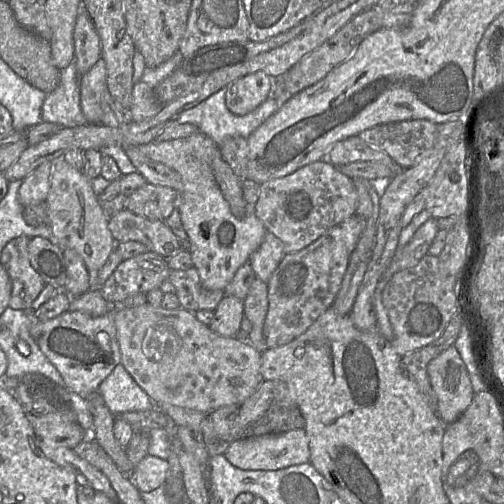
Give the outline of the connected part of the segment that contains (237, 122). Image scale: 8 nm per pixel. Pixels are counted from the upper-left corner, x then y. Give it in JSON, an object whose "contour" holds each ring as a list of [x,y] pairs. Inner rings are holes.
{"contour":[[[223,87],[194,107],[183,110],[177,115],[176,119],[180,123],[196,125],[199,131],[207,135],[219,146],[229,136],[238,135],[248,138],[252,132],[260,127],[279,108],[273,95],[269,95],[263,103],[250,113],[246,115],[235,115],[226,105],[226,87]]]}

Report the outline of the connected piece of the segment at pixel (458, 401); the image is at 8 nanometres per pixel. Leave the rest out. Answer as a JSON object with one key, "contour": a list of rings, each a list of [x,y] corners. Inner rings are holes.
{"contour":[[[452,345],[428,363],[427,373],[437,398],[436,414],[445,425],[450,425],[474,397],[466,365]]]}

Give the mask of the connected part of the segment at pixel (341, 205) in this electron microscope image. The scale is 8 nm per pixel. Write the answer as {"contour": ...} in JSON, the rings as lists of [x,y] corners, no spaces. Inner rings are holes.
{"contour":[[[325,156],[287,176],[262,183],[254,212],[266,230],[281,241],[286,254],[302,250],[330,228],[354,216],[357,202],[352,179],[342,174]]]}

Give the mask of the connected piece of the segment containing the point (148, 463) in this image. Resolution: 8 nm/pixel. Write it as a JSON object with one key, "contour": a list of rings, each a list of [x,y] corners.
{"contour":[[[147,454],[131,473],[131,480],[140,492],[151,492],[166,484],[169,464],[165,459]]]}

